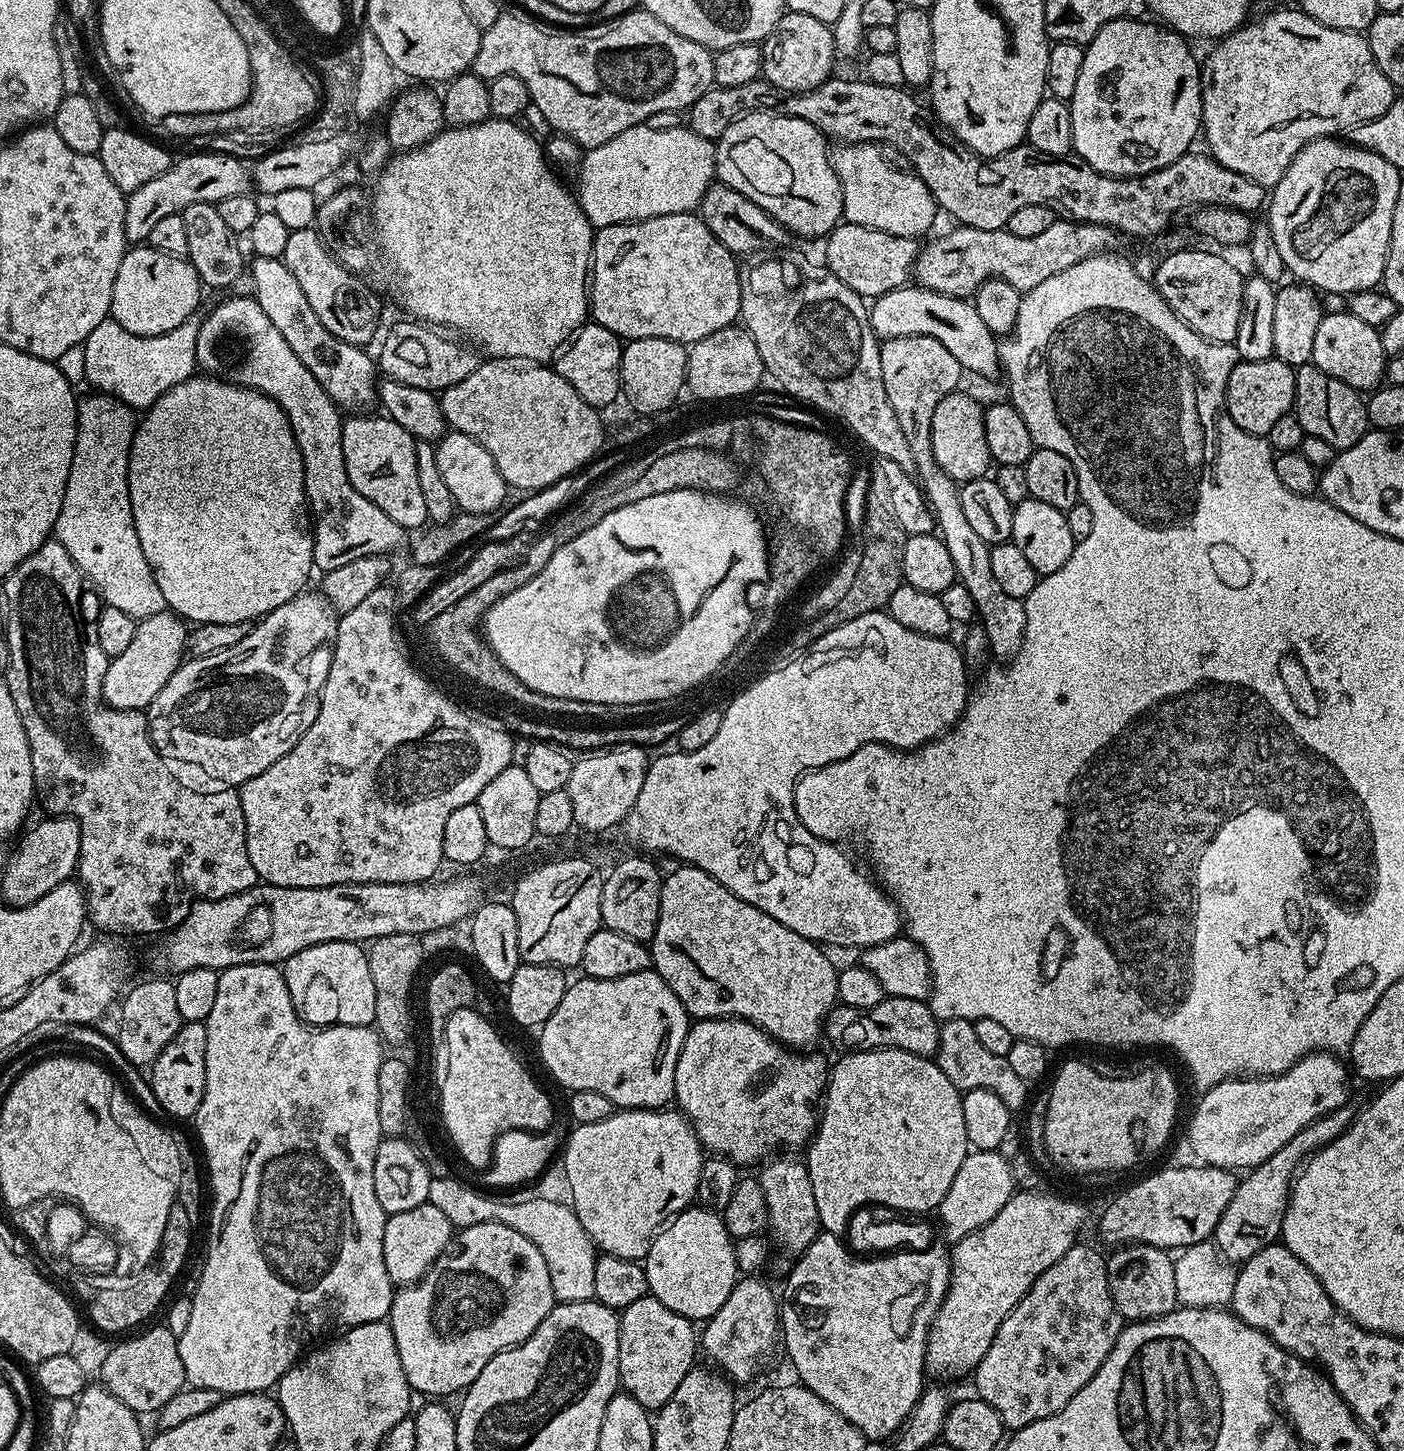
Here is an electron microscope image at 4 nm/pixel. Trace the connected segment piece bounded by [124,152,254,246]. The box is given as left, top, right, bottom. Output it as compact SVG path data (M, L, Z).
M196 152L193 156L177 159L158 178L146 182L146 186L138 186L138 190L127 193L126 206L126 238L129 245L140 246L145 243L150 230L166 214L181 214L186 206L195 203L218 205L222 198L231 198L234 194L249 194L254 185L249 169L236 156L223 156L216 152Z

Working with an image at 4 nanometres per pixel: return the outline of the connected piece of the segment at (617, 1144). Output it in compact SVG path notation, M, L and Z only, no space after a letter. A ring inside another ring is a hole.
M654 1108L616 1110L598 1122L578 1124L571 1130L562 1148L564 1176L572 1195L570 1207L575 1210L578 1222L582 1222L582 1230L586 1230L601 1253L643 1261L656 1233L696 1200L700 1171L706 1159L696 1132L687 1116L679 1111Z

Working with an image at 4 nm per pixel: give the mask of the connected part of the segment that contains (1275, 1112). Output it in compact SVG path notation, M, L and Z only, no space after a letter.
M1312 1052L1277 1076L1233 1078L1207 1089L1188 1124L1188 1144L1195 1159L1213 1168L1251 1170L1270 1154L1278 1154L1298 1130L1349 1103L1349 1069L1340 1060L1331 1052Z

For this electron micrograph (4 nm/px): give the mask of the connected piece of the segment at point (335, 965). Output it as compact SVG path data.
M335 940L298 950L298 954L284 961L282 971L294 1010L305 1024L369 1026L375 1021L374 978L370 978L368 953L359 943Z

